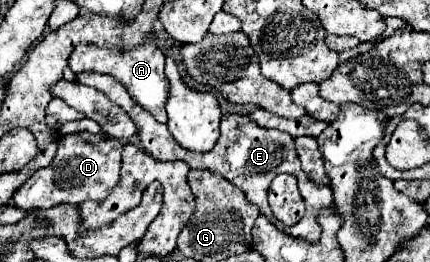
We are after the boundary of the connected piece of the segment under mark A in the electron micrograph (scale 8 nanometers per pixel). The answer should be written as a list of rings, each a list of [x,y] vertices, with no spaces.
[[[145,41],[133,49],[129,49],[129,47],[127,49],[117,49],[117,47],[105,49],[105,47],[93,45],[93,43],[79,43],[69,57],[69,67],[73,69],[73,73],[95,71],[95,73],[107,73],[107,75],[115,77],[117,81],[121,81],[127,87],[133,101],[137,101],[143,109],[147,109],[159,123],[167,123],[165,103],[167,103],[167,95],[169,95],[169,83],[163,73],[165,55],[153,43]]]

